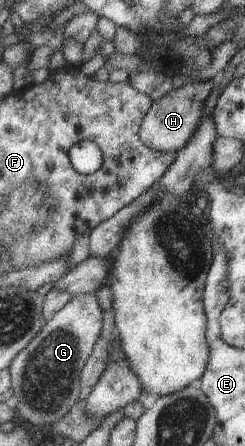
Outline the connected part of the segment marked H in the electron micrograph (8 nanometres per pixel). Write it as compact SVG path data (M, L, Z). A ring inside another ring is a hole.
M212 78L203 82L187 83L174 88L158 101L151 101L146 115L142 118L137 131L142 145L162 153L172 153L182 149L190 135L196 131L200 115L202 115L204 100L208 97L210 89L214 87Z

